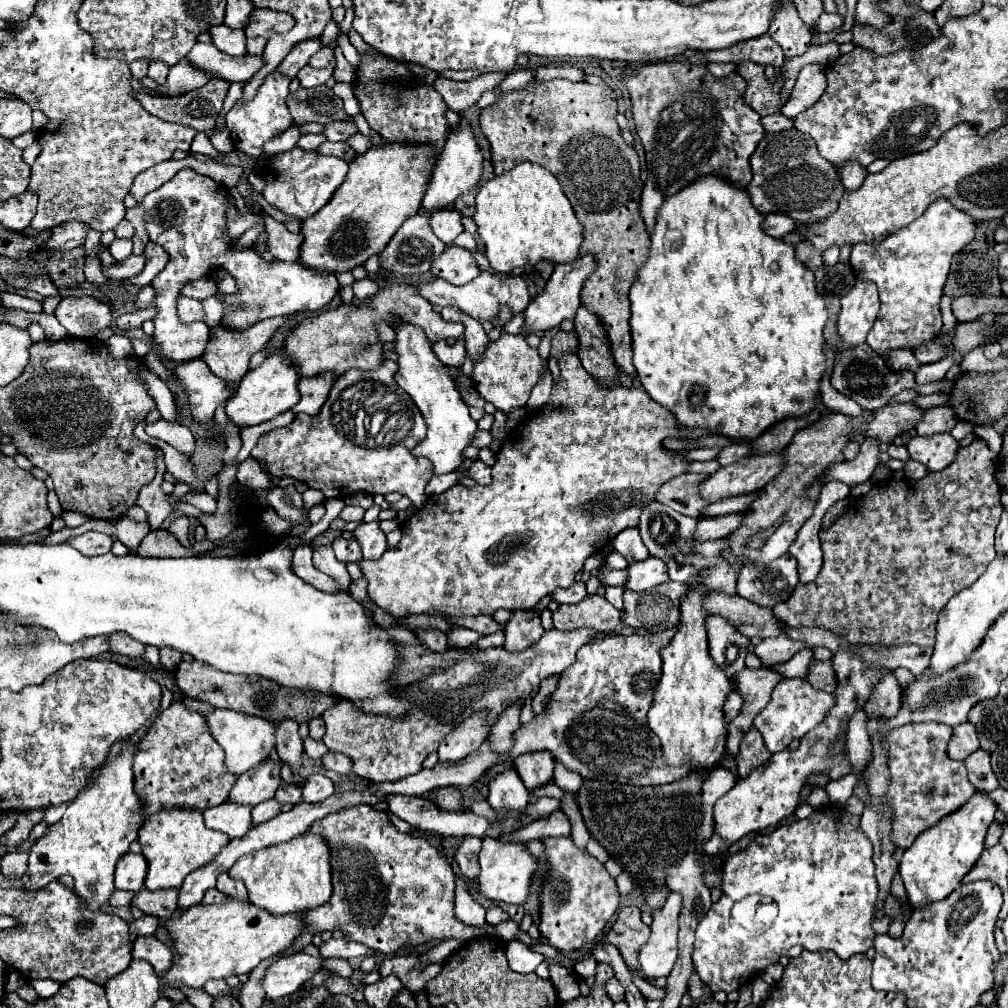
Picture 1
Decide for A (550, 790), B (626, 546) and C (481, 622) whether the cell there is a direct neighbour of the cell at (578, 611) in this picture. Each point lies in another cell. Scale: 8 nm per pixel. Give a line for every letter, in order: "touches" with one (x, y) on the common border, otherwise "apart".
A: apart
B: apart
C: apart

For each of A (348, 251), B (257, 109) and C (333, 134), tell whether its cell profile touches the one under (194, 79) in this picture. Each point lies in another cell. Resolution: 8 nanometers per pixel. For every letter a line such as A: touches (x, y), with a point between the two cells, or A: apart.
A: apart
B: apart
C: apart

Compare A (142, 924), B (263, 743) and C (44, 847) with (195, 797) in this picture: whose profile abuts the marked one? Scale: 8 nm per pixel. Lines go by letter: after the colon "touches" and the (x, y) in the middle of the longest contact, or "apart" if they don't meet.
A: apart
B: touches (221, 748)
C: touches (134, 783)

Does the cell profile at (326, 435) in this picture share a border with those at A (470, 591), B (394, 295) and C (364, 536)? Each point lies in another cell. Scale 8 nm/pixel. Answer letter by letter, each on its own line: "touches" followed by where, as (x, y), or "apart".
A: touches (423, 504)
B: touches (363, 370)
C: apart

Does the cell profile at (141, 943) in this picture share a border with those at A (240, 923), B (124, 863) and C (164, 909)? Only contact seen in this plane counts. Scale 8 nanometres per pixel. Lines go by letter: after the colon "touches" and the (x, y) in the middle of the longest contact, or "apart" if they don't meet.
A: touches (170, 967)
B: apart
C: apart

